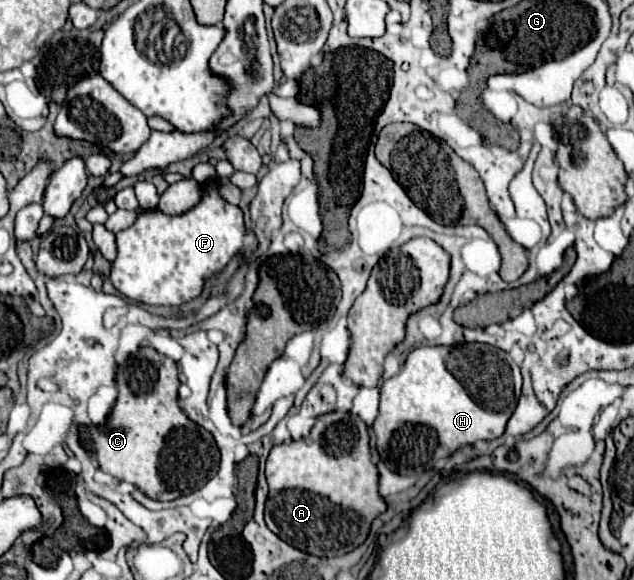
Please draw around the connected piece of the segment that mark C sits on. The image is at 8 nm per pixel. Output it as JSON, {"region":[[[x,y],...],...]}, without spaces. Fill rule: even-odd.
{"region":[[[142,347],[124,365],[116,369],[118,397],[106,423],[102,427],[98,425],[78,427],[80,445],[90,455],[96,457],[104,473],[110,473],[120,481],[128,481],[136,485],[146,497],[158,501],[172,501],[204,487],[216,475],[220,465],[220,453],[214,437],[204,427],[190,421],[184,415],[184,411],[178,407],[178,385],[180,381],[178,381],[176,361],[160,355],[150,347]]]}

